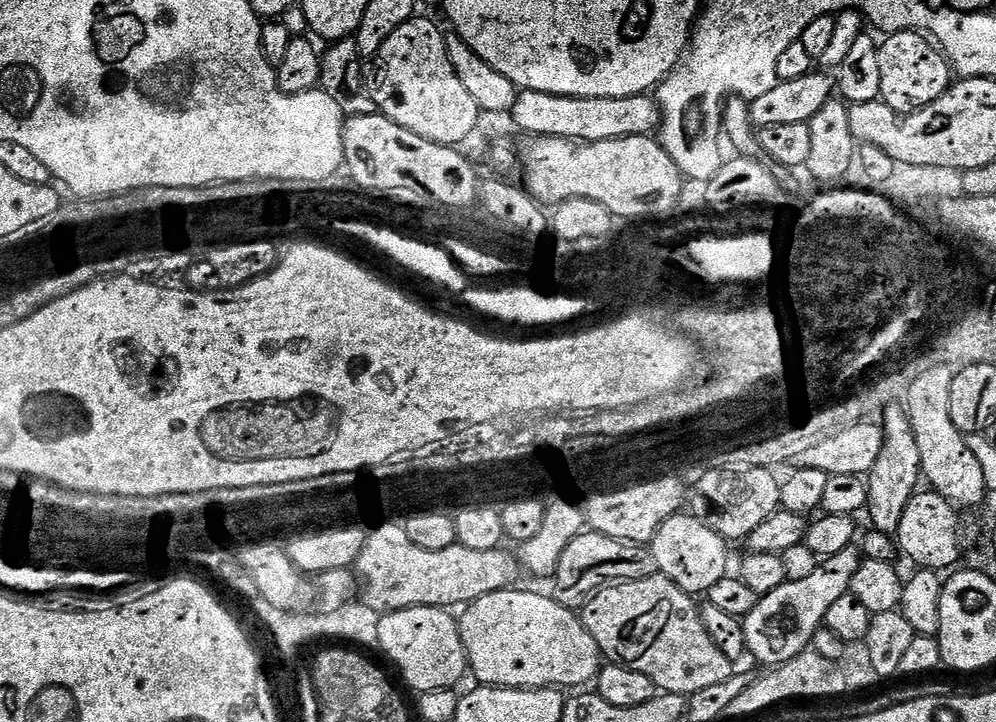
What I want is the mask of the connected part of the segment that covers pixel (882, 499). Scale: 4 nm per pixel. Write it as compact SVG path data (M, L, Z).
M890 403L882 413L884 440L882 450L875 459L875 466L868 475L868 496L866 514L870 516L871 527L880 533L894 536L910 500L919 487L922 478L920 470L921 454L918 451L917 439L908 422L907 412L901 403Z

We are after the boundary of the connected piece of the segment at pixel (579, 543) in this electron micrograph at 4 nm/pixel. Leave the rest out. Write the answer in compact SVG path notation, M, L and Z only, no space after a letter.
M585 530L578 538L574 538L574 542L570 542L570 546L566 546L566 550L562 550L556 575L550 580L550 595L563 608L576 610L599 588L625 580L641 580L647 576L655 576L657 572L651 547L628 544L618 538L606 538L606 534Z

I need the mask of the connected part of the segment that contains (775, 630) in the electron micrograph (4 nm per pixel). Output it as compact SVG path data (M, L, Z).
M853 546L833 556L825 556L817 563L814 574L800 581L785 580L778 590L757 599L754 610L743 617L746 634L747 655L753 656L760 664L779 666L790 662L798 654L809 651L817 630L824 627L826 610L838 602L838 598L852 591L854 574L858 574L862 563L859 547Z

